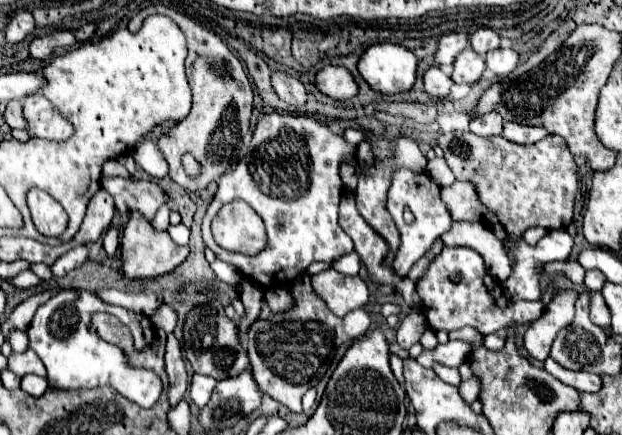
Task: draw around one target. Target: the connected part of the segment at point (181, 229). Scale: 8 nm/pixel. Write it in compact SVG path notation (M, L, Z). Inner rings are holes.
M180 223L180 225L170 225L168 233L170 233L170 237L172 237L174 243L178 243L178 245L188 245L190 229L188 229L186 225L182 225L182 223Z

